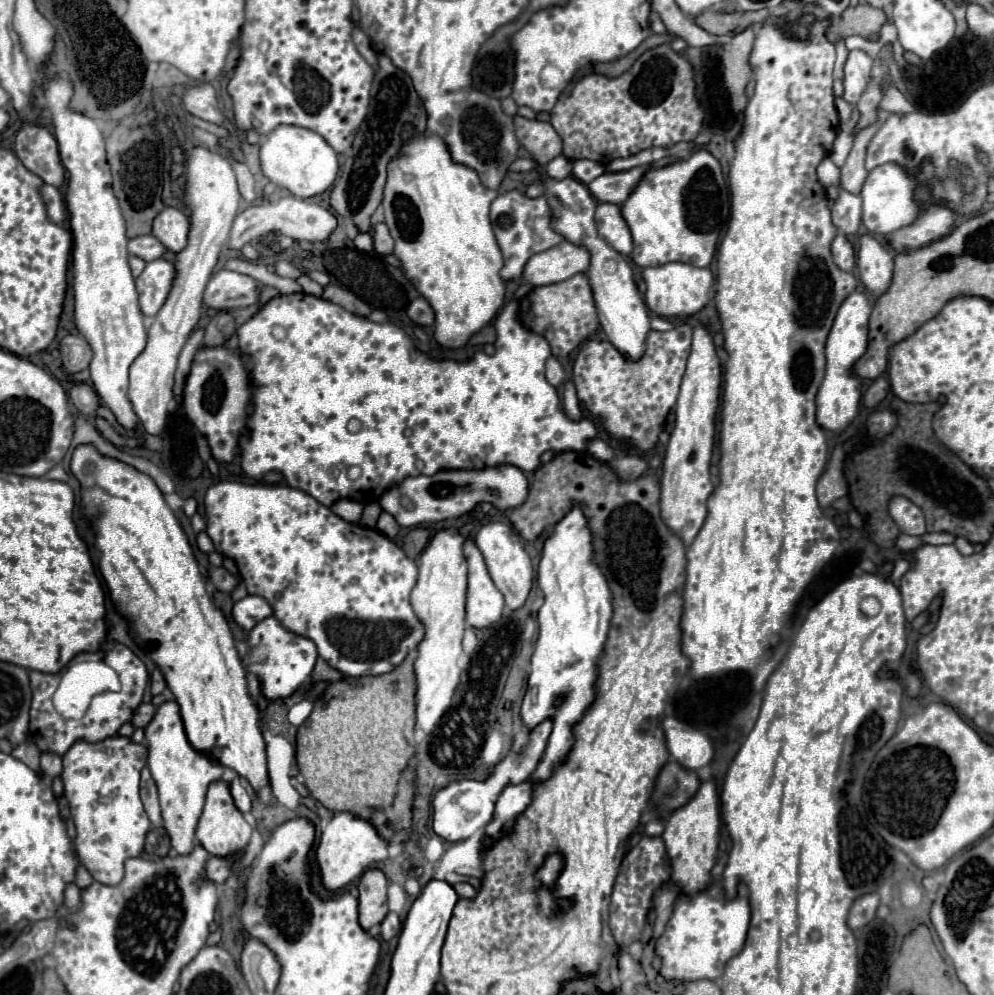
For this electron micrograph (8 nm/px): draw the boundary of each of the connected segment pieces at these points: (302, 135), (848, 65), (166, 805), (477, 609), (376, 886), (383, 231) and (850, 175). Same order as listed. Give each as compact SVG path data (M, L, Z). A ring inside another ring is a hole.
M280 125L264 139L264 143L260 145L260 163L262 173L274 185L288 189L294 197L300 199L324 193L338 175L338 155L324 141L324 137L310 129L294 125Z
M854 49L848 53L848 59L844 63L844 77L842 77L844 99L848 103L852 105L858 103L860 95L868 87L868 81L872 81L872 65L874 65L874 59L868 53L860 49Z
M172 701L160 705L154 719L148 723L146 743L148 743L148 769L152 771L152 777L158 787L164 829L170 837L170 845L178 855L192 853L196 823L200 819L200 813L206 801L206 791L210 783L220 781L222 765L218 765L216 761L208 759L202 753L196 753L190 747L184 733L182 719L180 719L178 705Z
M473 536L465 540L464 555L468 561L466 623L474 629L486 629L500 621L504 609L504 597L492 583L484 557L478 551Z
M368 869L360 883L358 883L358 919L362 929L370 929L374 925L380 925L384 917L388 915L388 905L386 905L386 889L388 881L382 871L378 869Z
M376 223L374 225L374 251L384 257L384 255L392 255L394 253L394 241L392 241L392 235L388 233L388 225L382 223Z
M874 123L872 127L866 127L862 129L856 137L854 137L854 147L840 171L840 187L852 195L858 195L866 177L868 177L868 171L864 169L864 153L866 153L866 147L868 147L868 141L872 139L872 135L876 133L878 129L878 123Z

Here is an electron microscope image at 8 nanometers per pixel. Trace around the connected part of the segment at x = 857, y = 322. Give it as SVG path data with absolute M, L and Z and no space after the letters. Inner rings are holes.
M854 291L844 299L844 303L840 305L840 309L836 313L834 325L832 325L828 341L826 341L826 377L824 377L820 391L818 391L818 397L816 397L816 407L818 407L816 409L816 423L824 431L842 433L858 417L862 381L856 375L852 375L850 367L866 351L870 311L872 311L872 305L870 305L868 297L864 293Z

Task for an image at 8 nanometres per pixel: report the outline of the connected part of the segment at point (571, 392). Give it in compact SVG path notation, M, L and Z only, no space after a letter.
M566 383L564 389L564 411L572 417L572 419L580 419L582 411L578 407L578 397L576 397L576 390L572 383Z

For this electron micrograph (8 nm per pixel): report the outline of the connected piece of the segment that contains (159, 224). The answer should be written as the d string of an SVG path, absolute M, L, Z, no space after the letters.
M166 207L152 225L154 237L158 237L172 253L180 253L180 249L188 245L188 229L190 219L176 207Z

